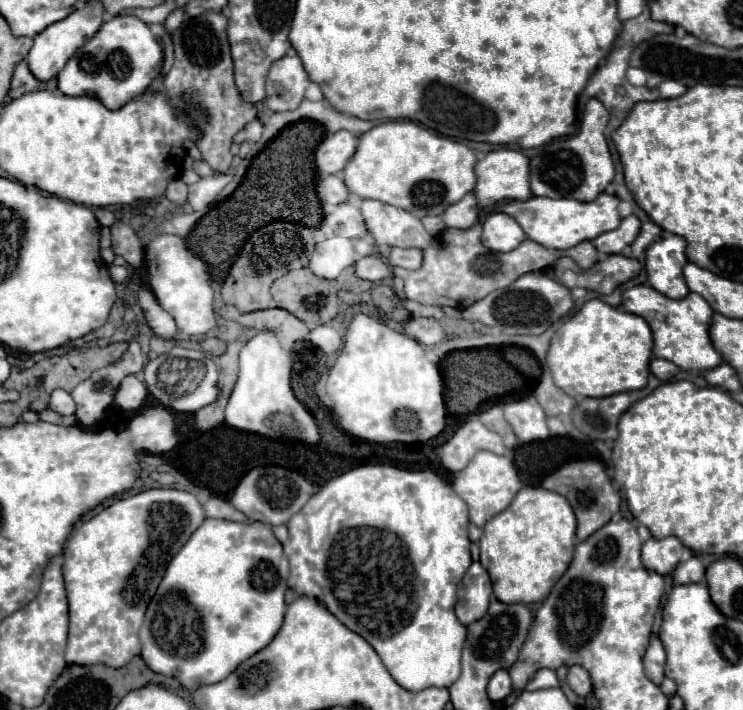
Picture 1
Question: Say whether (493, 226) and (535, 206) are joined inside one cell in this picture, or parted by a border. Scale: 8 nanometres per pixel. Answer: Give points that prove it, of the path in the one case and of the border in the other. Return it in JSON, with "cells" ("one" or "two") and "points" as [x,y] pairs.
{"cells":"two","points":[[489,212],[491,214],[497,212],[507,212],[508,215],[511,215],[520,224],[520,227],[523,227],[524,233],[527,235],[527,238]]}

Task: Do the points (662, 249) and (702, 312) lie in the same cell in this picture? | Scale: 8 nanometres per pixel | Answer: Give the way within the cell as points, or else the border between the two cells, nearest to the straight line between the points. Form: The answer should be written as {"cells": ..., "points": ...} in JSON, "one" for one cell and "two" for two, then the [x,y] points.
{"cells":"two","points":[[646,283],[650,284],[656,291],[666,295],[666,297],[670,297],[670,299],[684,299],[691,292]]}

